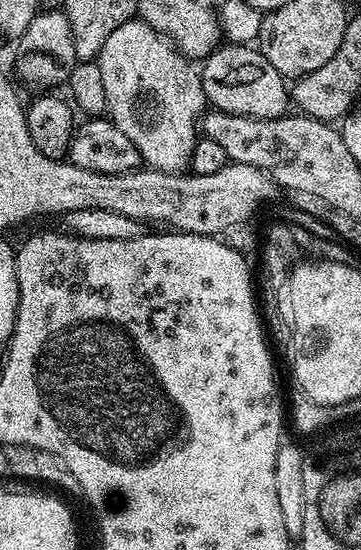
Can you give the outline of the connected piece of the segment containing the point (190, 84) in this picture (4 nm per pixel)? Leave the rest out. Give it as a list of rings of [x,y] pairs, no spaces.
[[[141,18],[112,30],[97,61],[100,78],[120,83],[123,94],[109,89],[106,112],[109,119],[136,146],[143,161],[158,172],[185,173],[200,139],[200,121],[208,105],[199,69],[151,24]]]

